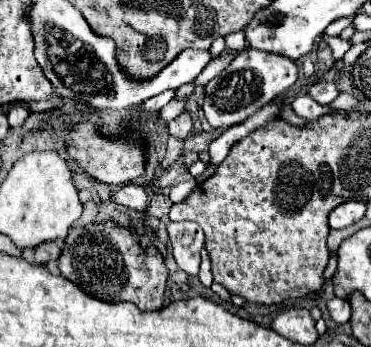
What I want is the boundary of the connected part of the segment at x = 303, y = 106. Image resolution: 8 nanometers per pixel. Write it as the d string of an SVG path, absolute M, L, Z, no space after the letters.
M308 94L296 96L292 102L292 110L296 112L296 116L304 118L304 120L314 120L322 114L332 114L334 110L330 110L328 106L320 106L316 100L312 100Z

